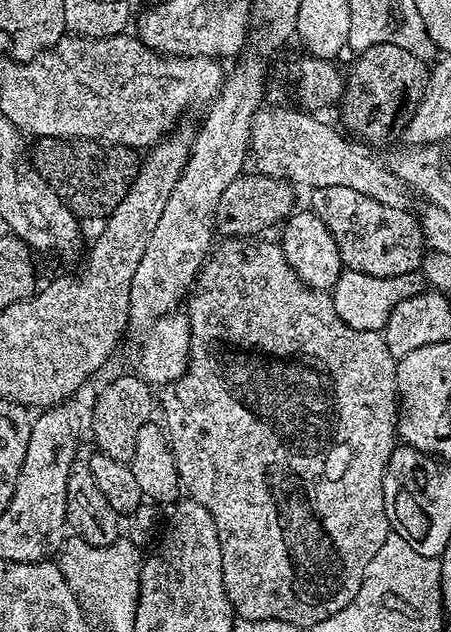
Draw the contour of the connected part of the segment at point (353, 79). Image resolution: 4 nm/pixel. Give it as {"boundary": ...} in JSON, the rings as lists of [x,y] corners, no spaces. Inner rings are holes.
{"boundary":[[[376,45],[361,52],[356,59],[350,71],[348,67],[344,75],[346,87],[342,90],[340,100],[341,126],[347,132],[350,130],[355,140],[363,139],[362,143],[371,148],[382,147],[393,135],[399,134],[400,124],[410,119],[418,108],[426,92],[428,67],[412,52],[400,49],[397,45]]]}

